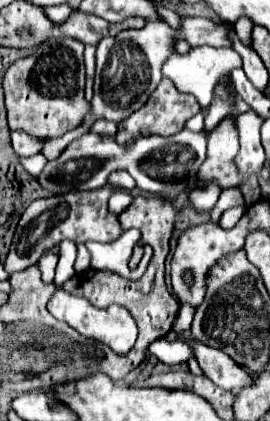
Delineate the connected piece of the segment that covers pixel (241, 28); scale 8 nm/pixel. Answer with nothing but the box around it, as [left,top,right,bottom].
[234,16,254,48]

